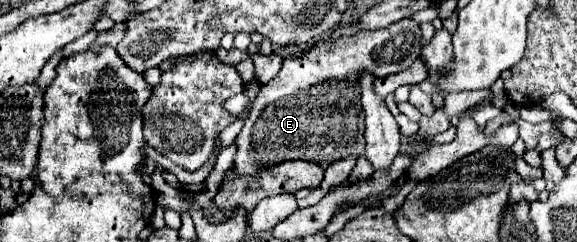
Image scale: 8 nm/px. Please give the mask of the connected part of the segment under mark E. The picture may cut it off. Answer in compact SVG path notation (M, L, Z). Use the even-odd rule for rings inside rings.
M411 18L389 24L379 30L363 30L353 36L343 36L335 40L321 40L305 52L305 56L283 60L279 74L267 82L257 94L249 118L245 120L243 130L237 136L237 154L235 154L235 170L239 174L257 174L263 168L279 164L281 160L311 160L321 168L327 168L331 162L347 158L351 154L361 156L365 150L365 116L361 106L361 88L359 76L369 72L373 76L389 76L397 74L413 64L413 60L421 52L421 28Z

